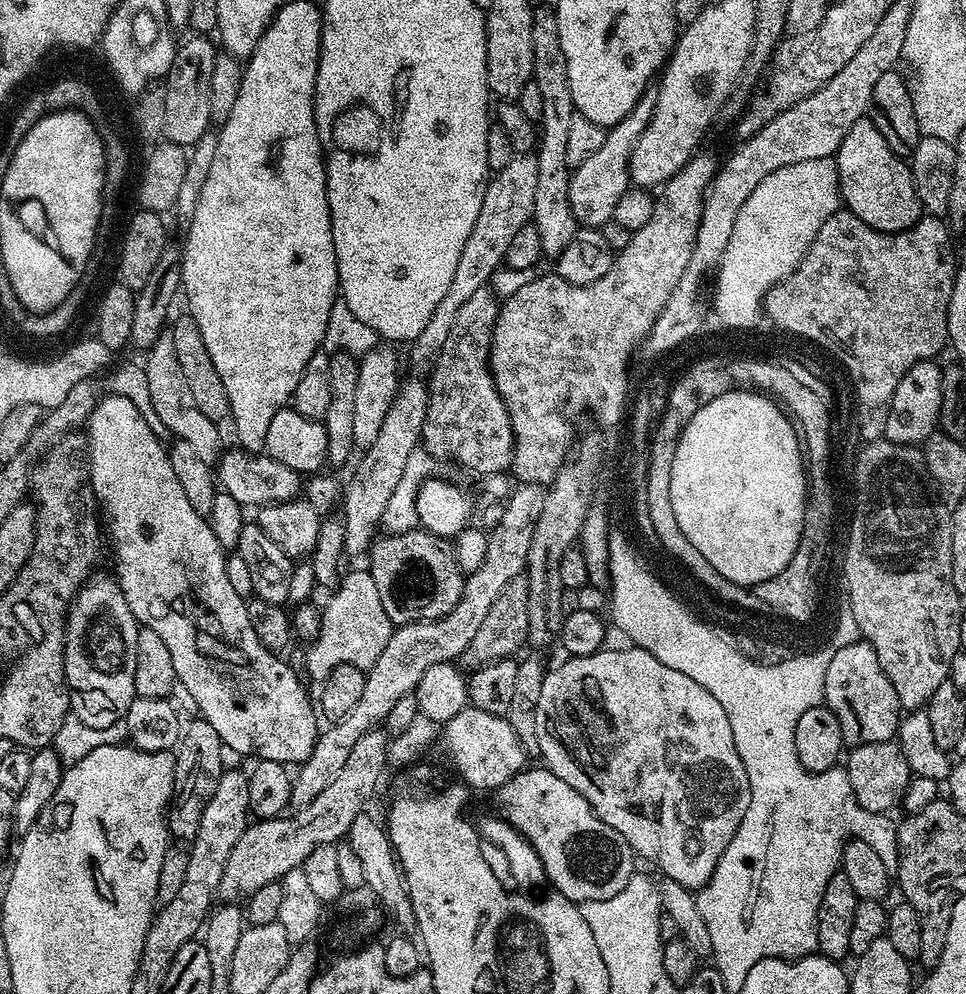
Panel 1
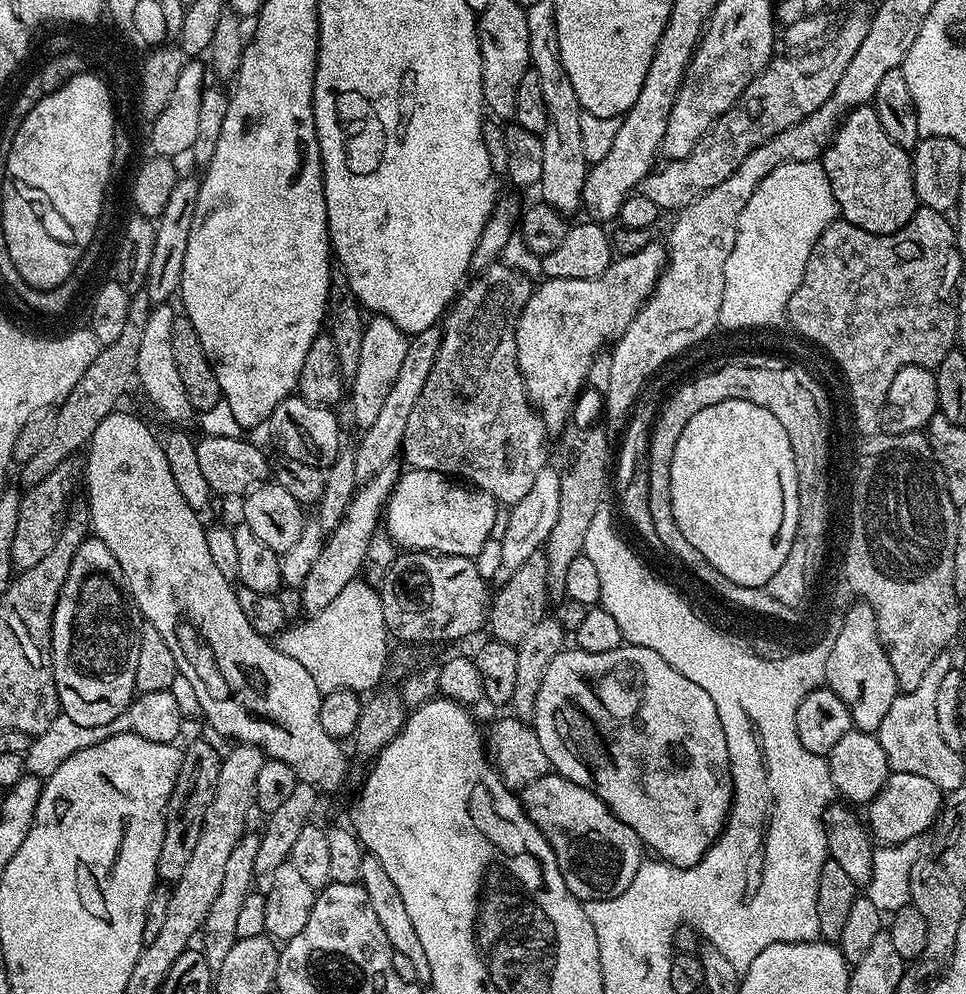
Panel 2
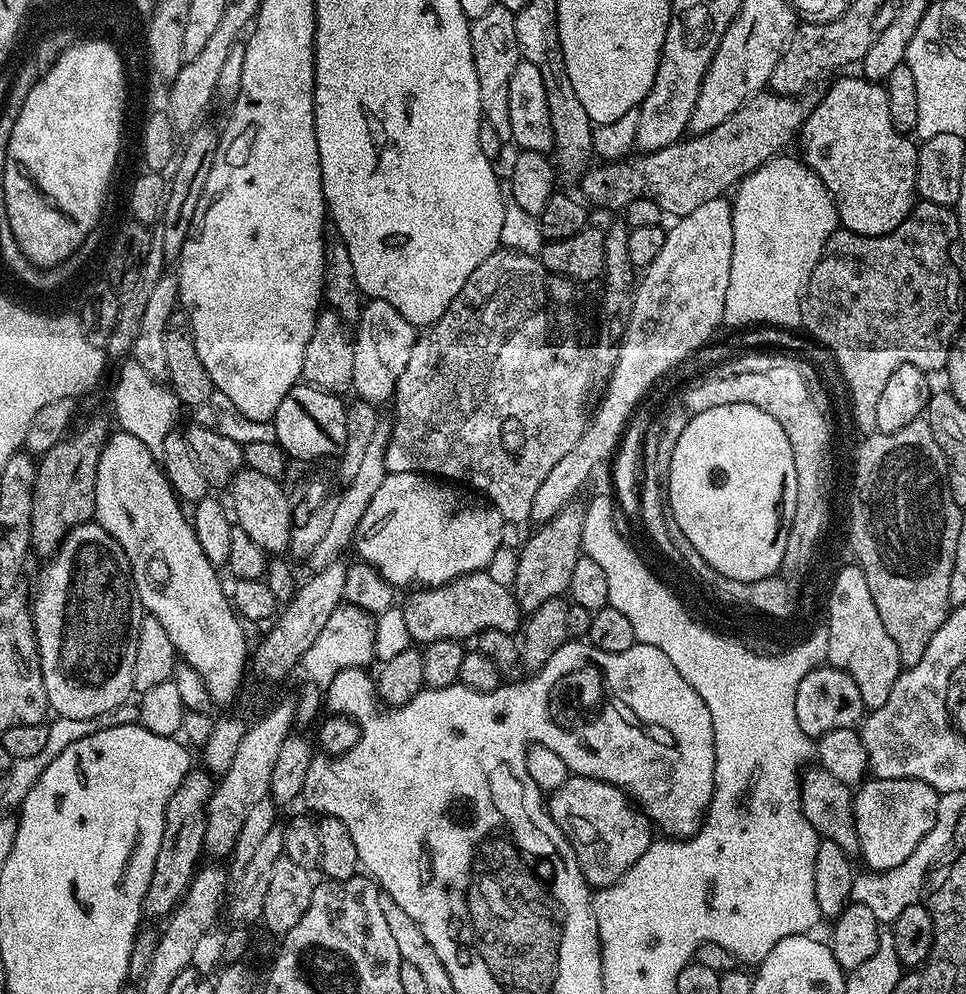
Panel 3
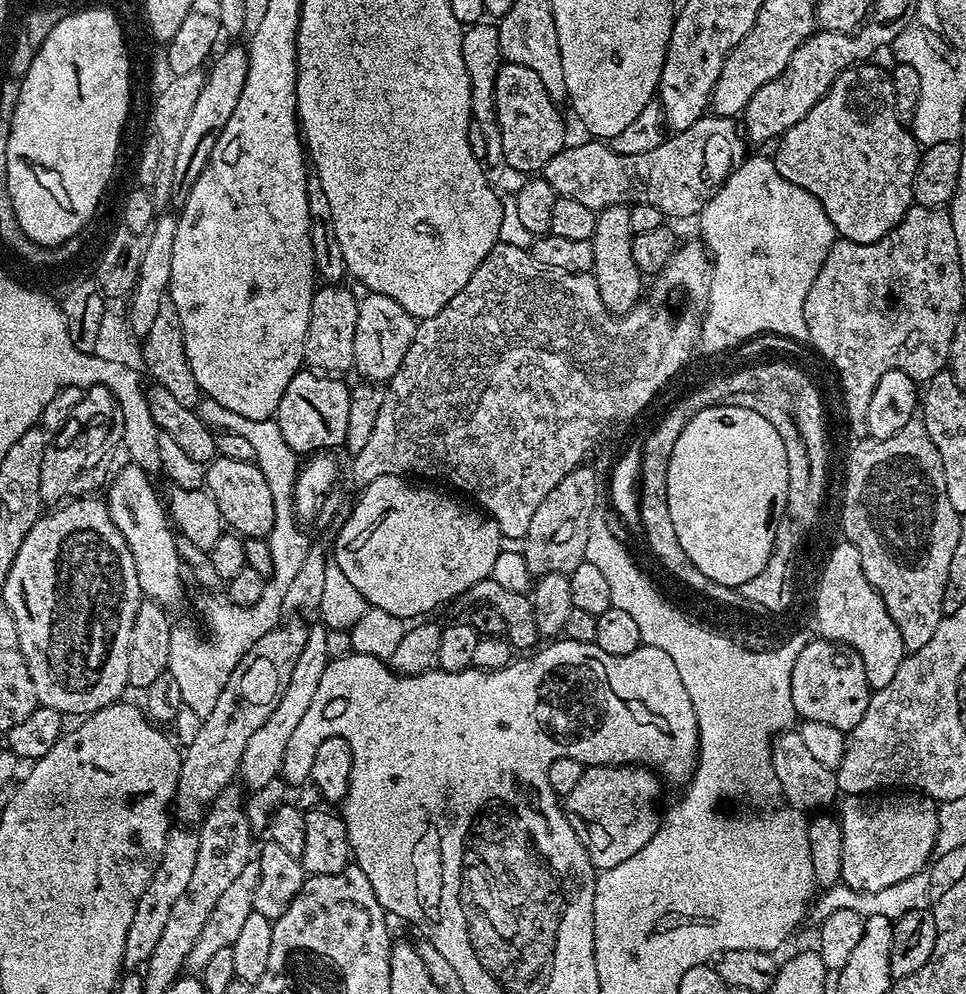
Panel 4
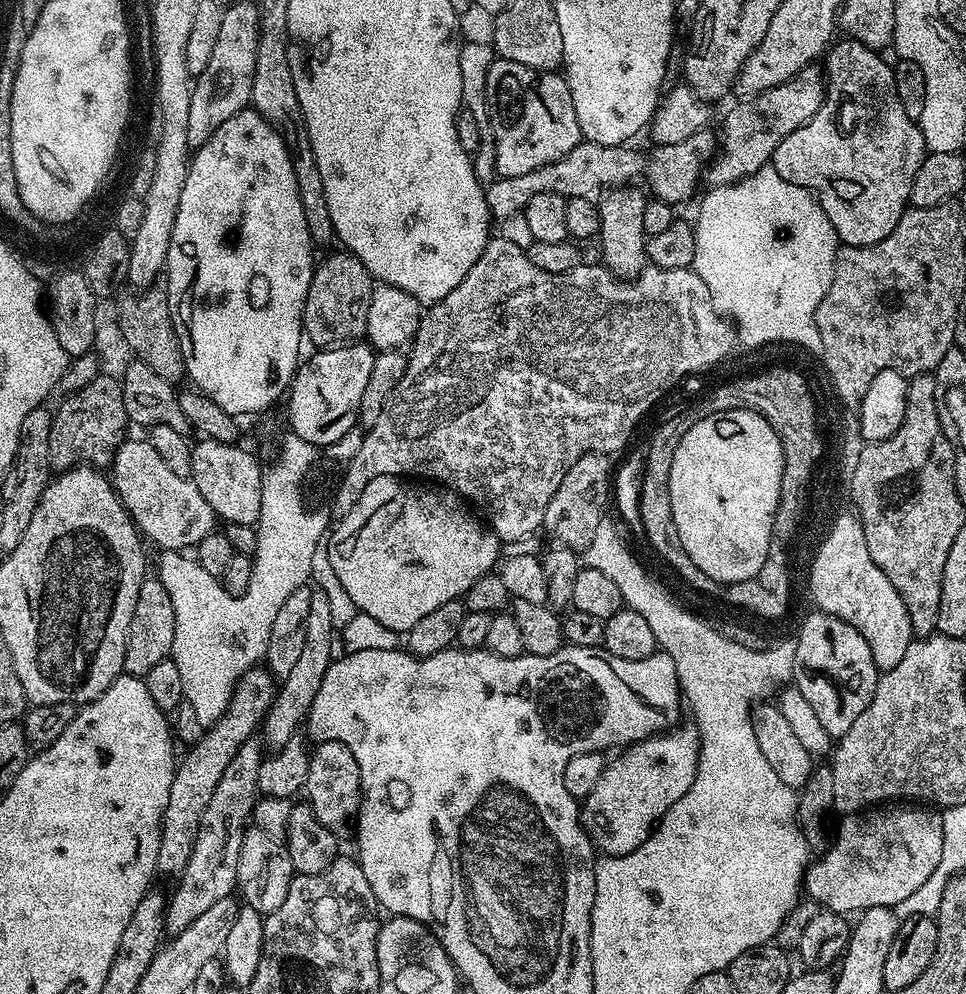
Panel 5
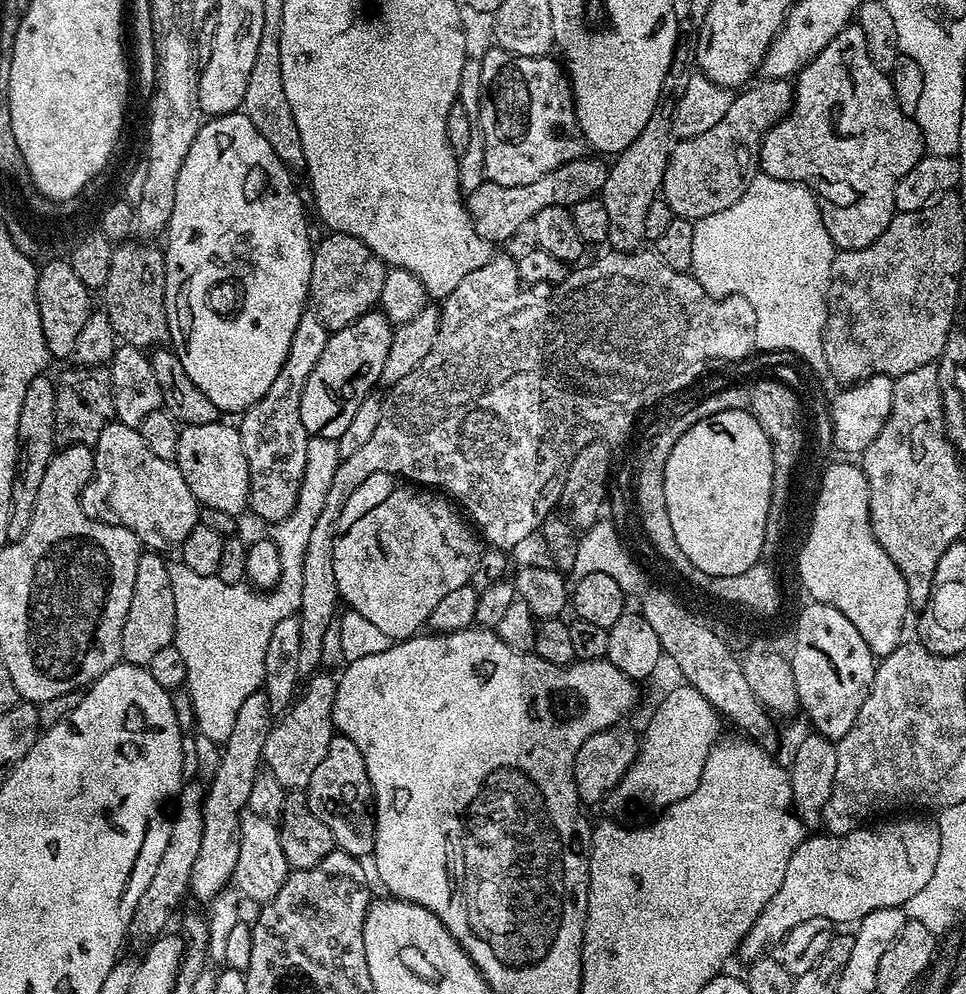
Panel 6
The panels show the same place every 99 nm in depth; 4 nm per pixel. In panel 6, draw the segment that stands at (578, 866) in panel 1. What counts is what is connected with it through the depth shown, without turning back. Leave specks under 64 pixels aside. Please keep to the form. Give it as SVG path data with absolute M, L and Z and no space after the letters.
M680 682L664 696L664 701L656 708L656 713L648 720L644 728L644 736L639 737L636 749L636 761L626 770L626 774L618 781L610 793L610 800L616 804L641 804L644 808L663 810L674 802L682 802L694 790L698 790L698 782L702 778L702 770L706 766L706 758L710 750L721 739L720 724L722 717L716 709L702 698L697 688L691 688L687 682Z

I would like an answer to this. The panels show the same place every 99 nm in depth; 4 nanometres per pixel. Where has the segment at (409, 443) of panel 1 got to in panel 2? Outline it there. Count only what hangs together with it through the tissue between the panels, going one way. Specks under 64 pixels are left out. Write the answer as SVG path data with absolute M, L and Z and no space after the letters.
M393 462L359 485L350 506L344 512L342 522L338 522L336 529L327 533L324 549L312 566L304 584L299 587L305 613L315 614L324 610L348 583L355 581L361 575L366 550L369 549L371 538L381 527L382 517L388 507L388 499L392 497L401 475L401 465Z

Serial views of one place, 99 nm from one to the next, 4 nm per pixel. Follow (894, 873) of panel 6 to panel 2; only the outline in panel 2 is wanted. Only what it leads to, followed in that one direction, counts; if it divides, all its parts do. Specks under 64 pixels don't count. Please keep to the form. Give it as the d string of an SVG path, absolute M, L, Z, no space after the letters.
M892 772L882 790L872 799L866 812L866 822L871 835L879 842L888 846L902 844L917 839L935 825L942 810L944 794L930 778L920 774Z

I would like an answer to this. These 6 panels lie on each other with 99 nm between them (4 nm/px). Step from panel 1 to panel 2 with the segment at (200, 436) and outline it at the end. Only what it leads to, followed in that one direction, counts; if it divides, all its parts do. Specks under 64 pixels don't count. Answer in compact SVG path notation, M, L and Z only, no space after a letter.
M171 303L158 304L151 309L149 317L146 318L146 326L142 333L142 342L139 343L138 364L135 379L144 387L144 392L148 395L148 400L165 416L168 420L173 420L173 425L184 426L188 419L193 419L194 409L190 402L190 397L186 394L186 386L182 386L182 377L178 375L178 365L174 362L174 322L176 321L177 309L172 309Z

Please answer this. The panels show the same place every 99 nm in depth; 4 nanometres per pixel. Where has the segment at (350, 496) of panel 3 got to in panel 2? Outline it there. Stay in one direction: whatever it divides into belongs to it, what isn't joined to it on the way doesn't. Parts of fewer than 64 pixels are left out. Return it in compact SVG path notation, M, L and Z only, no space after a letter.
M436 325L428 327L422 332L415 333L410 339L406 350L405 361L402 362L401 372L390 390L389 397L385 399L381 407L381 413L373 425L361 433L358 446L355 445L355 474L357 479L365 480L377 473L378 470L395 461L404 443L406 425L409 422L410 413L418 402L422 388L430 376L430 369L441 348L441 334L443 329Z

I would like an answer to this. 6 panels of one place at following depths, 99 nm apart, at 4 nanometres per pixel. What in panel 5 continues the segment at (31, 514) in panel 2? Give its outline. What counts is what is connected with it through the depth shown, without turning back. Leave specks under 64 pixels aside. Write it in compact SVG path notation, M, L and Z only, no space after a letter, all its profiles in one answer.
M96 375L81 389L65 395L60 401L60 409L55 409L50 430L50 462L53 469L67 470L81 462L93 466L111 465L116 447L125 439L124 427L130 424L120 380L114 376Z

